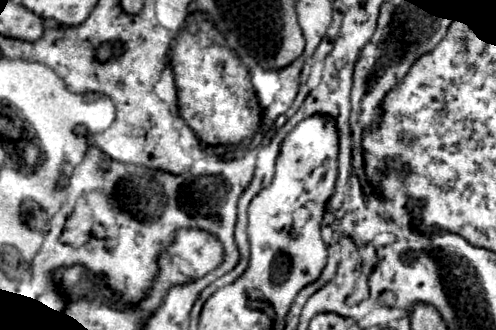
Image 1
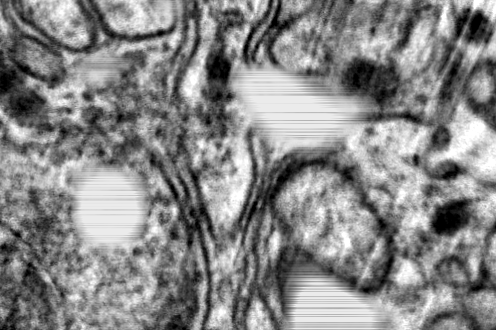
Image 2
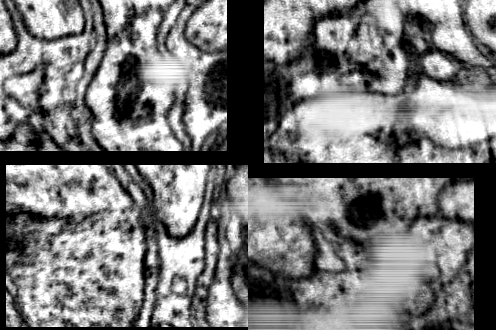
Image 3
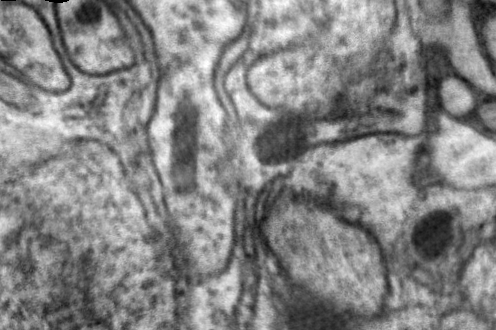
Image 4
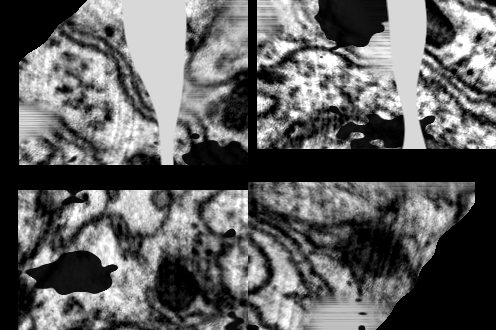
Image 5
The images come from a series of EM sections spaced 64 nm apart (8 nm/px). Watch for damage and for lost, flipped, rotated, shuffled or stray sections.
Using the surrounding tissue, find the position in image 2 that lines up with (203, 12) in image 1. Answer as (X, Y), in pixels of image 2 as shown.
(369, 284)

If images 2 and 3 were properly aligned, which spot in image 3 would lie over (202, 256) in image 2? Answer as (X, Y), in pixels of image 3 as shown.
(155, 252)

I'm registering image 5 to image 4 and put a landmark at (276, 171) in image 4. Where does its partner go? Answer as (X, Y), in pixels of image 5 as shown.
(25, 328)

